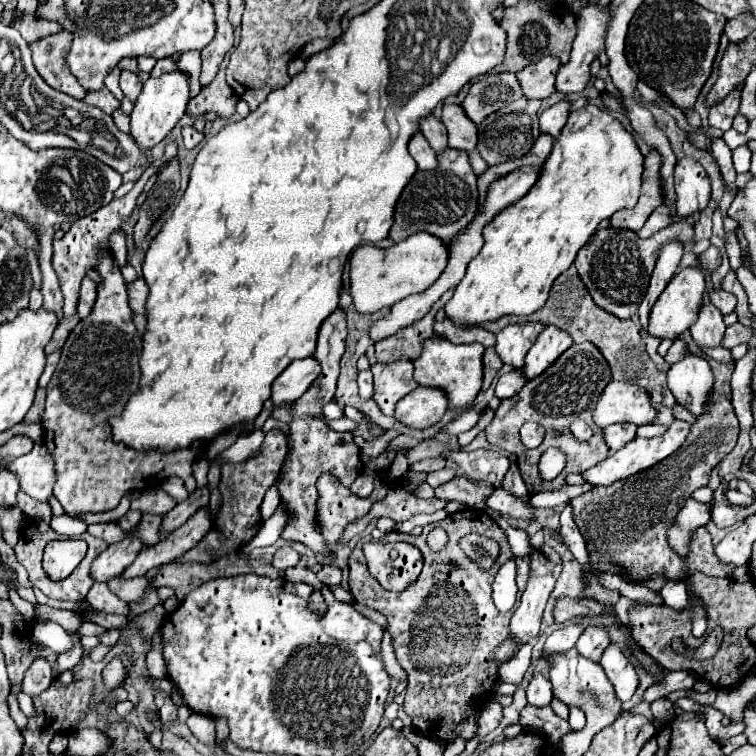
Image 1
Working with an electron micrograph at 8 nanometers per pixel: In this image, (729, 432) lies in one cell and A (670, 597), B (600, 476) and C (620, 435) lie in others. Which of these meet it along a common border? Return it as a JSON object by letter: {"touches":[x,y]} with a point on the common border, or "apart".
{"A":{"touches":[676,580]},"B":{"touches":[648,467]},"C":"apart"}

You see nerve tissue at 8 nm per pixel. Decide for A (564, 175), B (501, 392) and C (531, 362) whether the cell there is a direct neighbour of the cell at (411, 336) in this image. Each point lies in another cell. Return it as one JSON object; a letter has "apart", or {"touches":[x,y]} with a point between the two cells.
{"A":{"touches":[450,297]},"B":"apart","C":"apart"}

